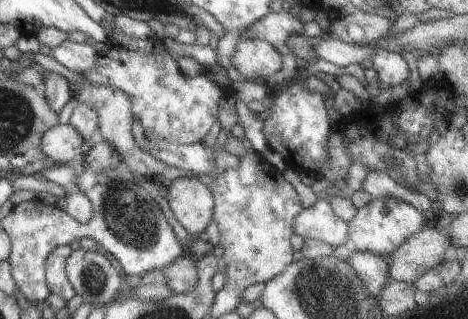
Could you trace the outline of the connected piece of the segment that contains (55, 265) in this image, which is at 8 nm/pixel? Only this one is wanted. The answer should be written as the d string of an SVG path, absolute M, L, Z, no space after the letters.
M69 245L55 247L46 256L43 267L49 293L58 294L60 298L64 298L64 302L67 302L73 294L73 289L64 274L65 261L70 254L71 250Z

